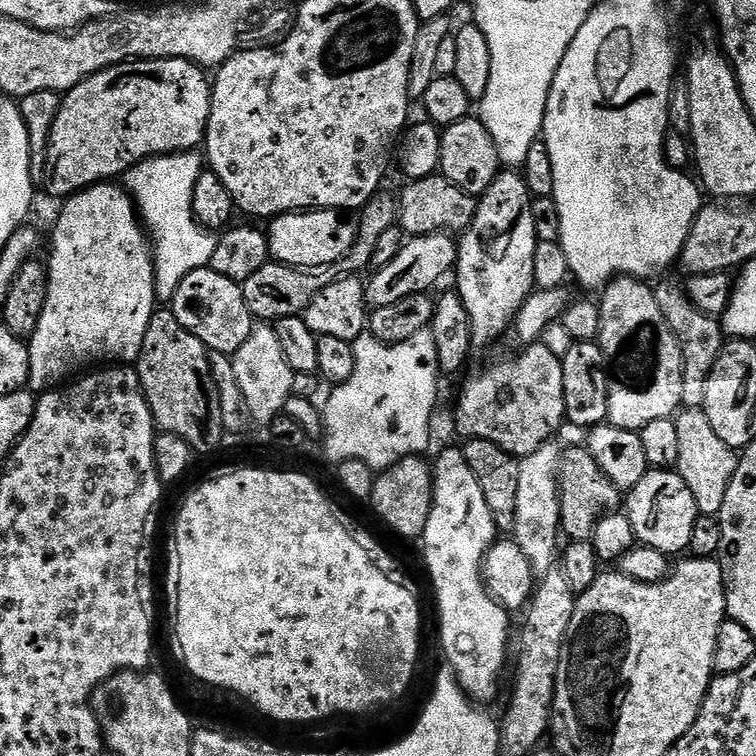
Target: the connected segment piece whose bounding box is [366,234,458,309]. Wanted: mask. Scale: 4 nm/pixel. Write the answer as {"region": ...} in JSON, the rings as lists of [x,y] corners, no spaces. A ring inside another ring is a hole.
{"region":[[[448,234],[435,236],[417,236],[405,243],[404,249],[390,262],[390,266],[382,266],[375,269],[366,284],[366,299],[369,309],[390,306],[394,302],[402,302],[415,292],[428,292],[443,278],[451,273],[456,266],[457,241]]]}

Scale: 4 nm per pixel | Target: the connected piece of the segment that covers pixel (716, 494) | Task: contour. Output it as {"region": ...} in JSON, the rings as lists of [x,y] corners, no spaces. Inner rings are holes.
{"region":[[[684,408],[677,411],[674,419],[678,428],[678,462],[675,471],[679,472],[686,486],[690,486],[697,513],[701,516],[719,517],[722,498],[726,498],[726,486],[730,486],[730,478],[734,478],[737,449],[726,446],[726,442],[718,438],[703,408]]]}

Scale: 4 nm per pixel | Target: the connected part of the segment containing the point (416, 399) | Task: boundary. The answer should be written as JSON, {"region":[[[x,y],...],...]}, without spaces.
{"region":[[[370,334],[359,336],[354,341],[354,372],[344,384],[337,384],[331,389],[328,401],[322,404],[324,452],[332,462],[357,460],[366,462],[374,470],[383,470],[394,466],[407,456],[420,456],[427,453],[430,434],[431,416],[436,411],[438,386],[442,373],[438,366],[438,352],[431,338],[417,338],[384,344]]]}

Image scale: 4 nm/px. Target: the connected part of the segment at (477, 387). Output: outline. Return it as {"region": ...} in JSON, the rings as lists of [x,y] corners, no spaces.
{"region":[[[537,342],[525,347],[513,360],[504,360],[477,376],[472,376],[464,384],[464,389],[459,389],[460,401],[454,404],[456,430],[461,437],[468,440],[485,440],[492,442],[502,450],[517,458],[534,454],[538,446],[549,443],[552,436],[560,428],[560,423],[565,423],[564,391],[562,390],[561,357],[555,356],[542,342]]]}

